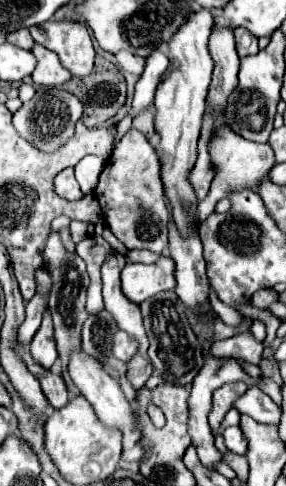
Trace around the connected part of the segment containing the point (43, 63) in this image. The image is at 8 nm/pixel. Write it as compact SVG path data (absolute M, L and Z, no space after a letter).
M34 44L32 54L38 60L36 70L32 72L32 80L38 86L46 86L46 88L54 88L54 86L62 86L64 82L68 82L72 78L72 74L60 64L58 56L54 52L50 52L48 48Z

